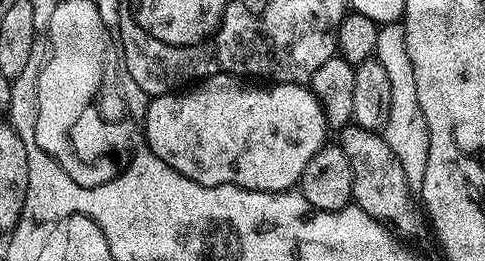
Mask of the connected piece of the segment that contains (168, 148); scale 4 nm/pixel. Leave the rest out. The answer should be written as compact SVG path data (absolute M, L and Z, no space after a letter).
M221 72L218 76L207 76L205 80L199 80L193 86L185 90L175 90L165 92L163 96L155 96L146 105L146 117L142 119L142 130L146 137L146 145L150 152L160 158L172 170L176 170L182 179L191 180L197 184L208 186L224 186L225 184L234 184L237 188L246 188L250 192L289 192L301 181L304 174L304 166L312 162L312 158L327 143L328 125L326 114L322 109L320 102L310 91L309 87L300 84L276 84L269 86L259 86L254 82L247 82L245 79L231 76L228 72Z

